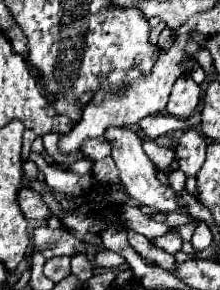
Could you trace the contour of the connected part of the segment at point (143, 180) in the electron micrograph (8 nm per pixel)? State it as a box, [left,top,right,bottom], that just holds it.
[105,127,193,225]

